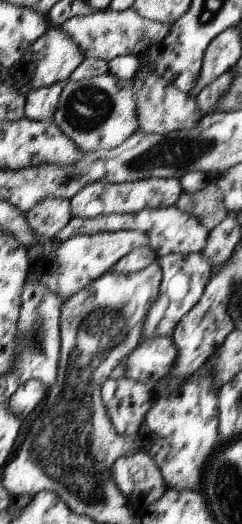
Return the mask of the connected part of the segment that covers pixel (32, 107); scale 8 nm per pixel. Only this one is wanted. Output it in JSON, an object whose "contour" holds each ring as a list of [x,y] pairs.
{"contour":[[[65,83],[32,90],[26,96],[25,117],[30,120],[50,121],[58,111]]]}

